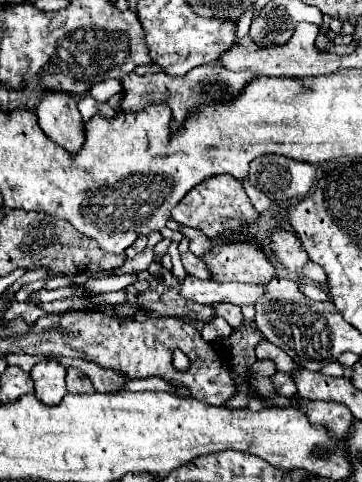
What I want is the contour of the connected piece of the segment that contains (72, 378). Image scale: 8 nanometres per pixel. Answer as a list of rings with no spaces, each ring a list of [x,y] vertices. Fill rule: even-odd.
[[[68,367],[66,383],[68,383],[68,393],[94,393],[92,381],[76,367]]]

